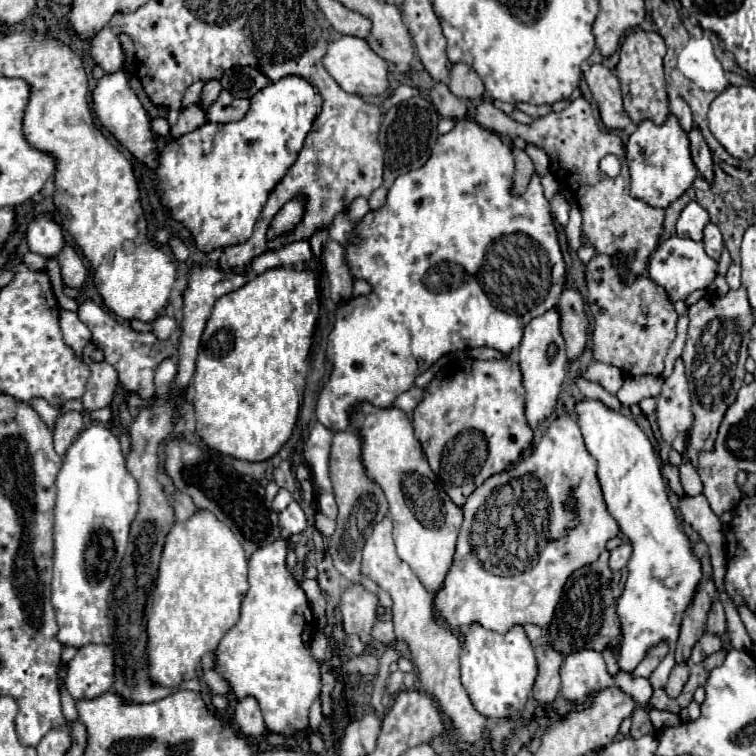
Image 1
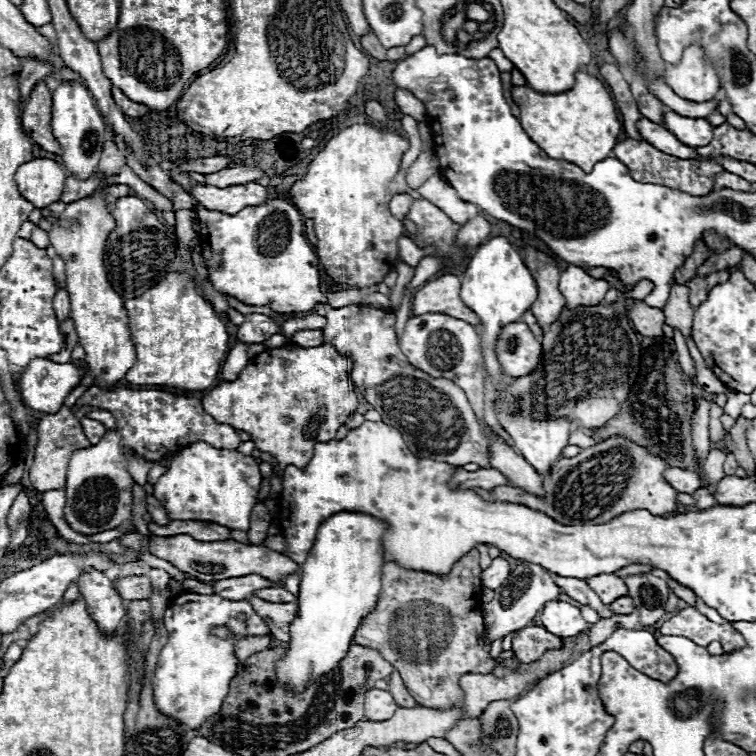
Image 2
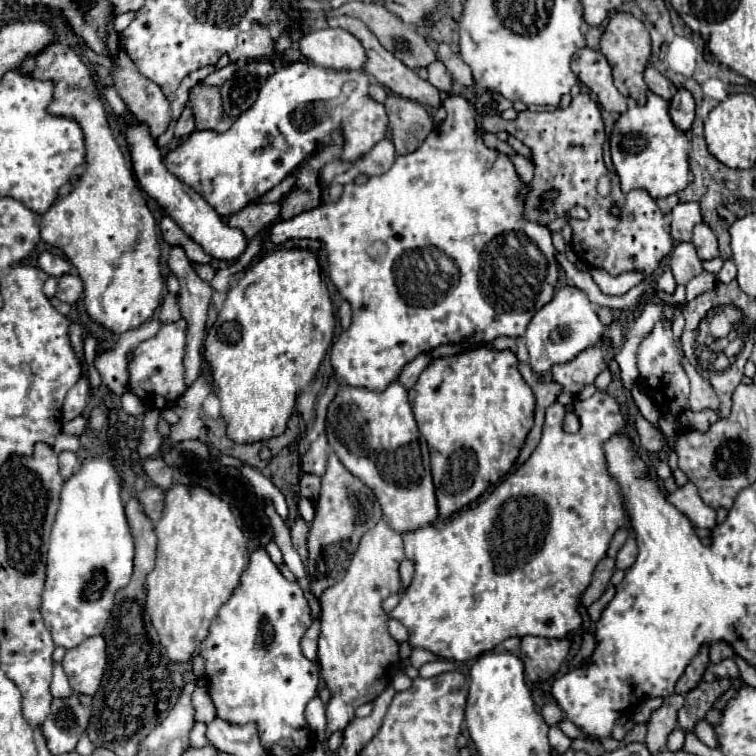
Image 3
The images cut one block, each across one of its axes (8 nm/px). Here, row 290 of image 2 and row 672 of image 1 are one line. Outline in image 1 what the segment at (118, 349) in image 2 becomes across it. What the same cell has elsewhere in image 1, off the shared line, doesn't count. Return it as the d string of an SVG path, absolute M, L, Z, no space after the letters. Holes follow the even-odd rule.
M88 644L68 664L66 688L74 700L98 698L112 688L114 658L106 644Z

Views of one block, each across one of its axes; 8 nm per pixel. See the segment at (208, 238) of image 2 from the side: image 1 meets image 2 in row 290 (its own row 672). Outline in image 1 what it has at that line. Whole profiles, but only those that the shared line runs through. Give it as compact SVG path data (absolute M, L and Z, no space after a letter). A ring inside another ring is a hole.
M296 500L278 514L278 525L280 538L256 550L248 560L250 590L242 602L240 620L224 634L214 654L218 664L216 672L230 682L232 694L238 700L254 696L264 714L266 728L290 736L308 728L308 710L320 694L322 674L310 654L314 618L310 616L308 598L286 566L286 554L290 548L286 538L306 530L306 514Z

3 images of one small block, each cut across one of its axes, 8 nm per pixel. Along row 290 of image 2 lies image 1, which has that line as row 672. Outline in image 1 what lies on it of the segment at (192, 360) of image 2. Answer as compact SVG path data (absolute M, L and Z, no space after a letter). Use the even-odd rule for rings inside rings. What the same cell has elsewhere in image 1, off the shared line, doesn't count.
M198 510L188 522L176 522L166 536L156 588L154 588L154 604L148 616L148 678L164 688L176 688L184 680L196 678L196 670L204 654L214 652L220 644L222 636L238 622L240 604L248 592L248 562L244 550L232 530L218 522L218 518L208 510Z

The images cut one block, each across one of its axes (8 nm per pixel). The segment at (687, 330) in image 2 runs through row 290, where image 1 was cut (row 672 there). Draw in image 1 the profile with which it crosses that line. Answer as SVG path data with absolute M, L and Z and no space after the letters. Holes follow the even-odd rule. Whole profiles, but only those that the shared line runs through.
M686 662L676 664L676 666L672 668L670 680L668 680L668 684L666 684L666 692L668 692L670 698L676 698L676 696L682 692L682 688L684 688L684 684L686 684L686 680L688 680L688 674L690 674L690 666L688 666Z

